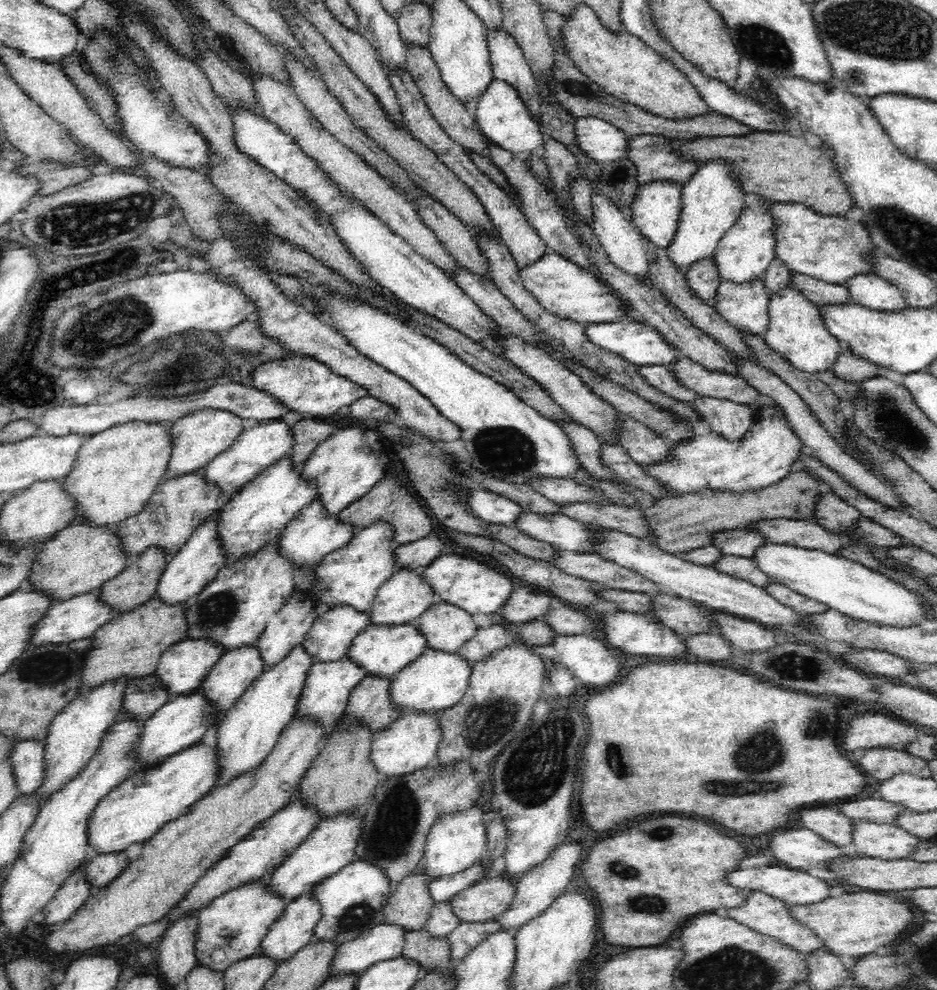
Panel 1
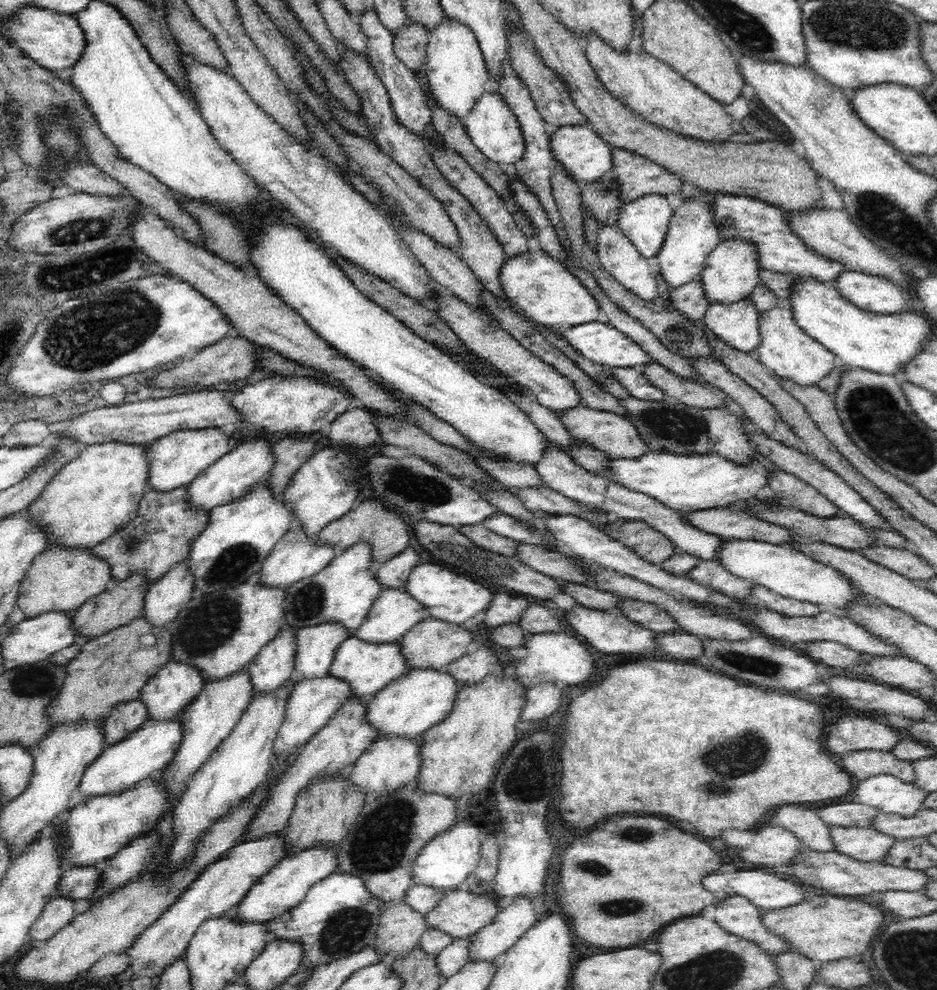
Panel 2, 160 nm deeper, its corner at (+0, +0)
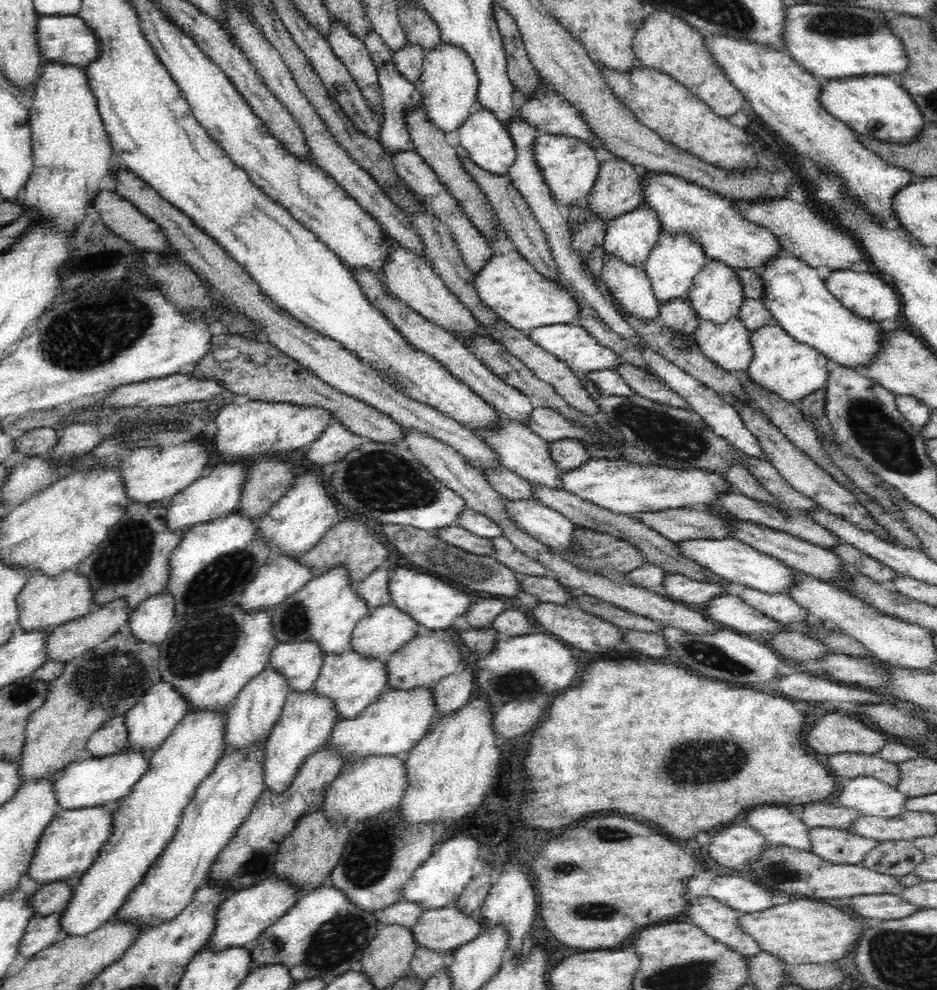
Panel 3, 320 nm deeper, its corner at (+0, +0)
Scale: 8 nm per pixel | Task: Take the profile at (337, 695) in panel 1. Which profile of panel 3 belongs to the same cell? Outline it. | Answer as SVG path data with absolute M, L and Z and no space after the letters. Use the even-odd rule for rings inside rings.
M291 691L283 705L282 715L274 725L273 732L266 741L266 756L264 764L264 786L272 792L283 792L294 780L294 774L302 766L306 757L320 749L332 733L333 726L341 718L338 717L337 706L330 697L322 697L314 691Z

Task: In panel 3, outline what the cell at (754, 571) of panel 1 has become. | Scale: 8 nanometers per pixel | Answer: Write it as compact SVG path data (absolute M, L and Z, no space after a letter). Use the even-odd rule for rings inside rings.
M666 573L661 585L664 597L682 604L702 604L726 592L724 584L714 584L708 580L692 580L681 574Z

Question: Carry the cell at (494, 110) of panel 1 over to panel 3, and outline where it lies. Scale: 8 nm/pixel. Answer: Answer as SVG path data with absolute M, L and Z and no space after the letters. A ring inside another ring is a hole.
M483 106L476 107L469 117L459 126L453 134L456 143L463 148L467 156L482 170L504 176L509 172L516 158L516 147L509 129L500 120Z

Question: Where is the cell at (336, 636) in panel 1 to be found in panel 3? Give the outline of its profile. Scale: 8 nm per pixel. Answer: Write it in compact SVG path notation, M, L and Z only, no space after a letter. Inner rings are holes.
M316 640L280 642L271 652L269 665L290 682L290 691L312 691L318 680L324 654Z

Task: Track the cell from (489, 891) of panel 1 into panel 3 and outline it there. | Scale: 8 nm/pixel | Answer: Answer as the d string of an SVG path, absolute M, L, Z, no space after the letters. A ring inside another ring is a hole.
M457 905L430 908L411 926L417 946L430 951L446 953L474 940L482 932L482 920L474 920Z

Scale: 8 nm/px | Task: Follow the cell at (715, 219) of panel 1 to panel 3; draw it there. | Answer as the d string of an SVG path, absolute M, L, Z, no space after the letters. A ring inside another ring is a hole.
M662 232L657 244L654 245L642 266L650 278L654 296L657 297L659 304L664 304L668 300L686 296L693 279L704 269L708 260L701 245L698 244L698 241L694 241L690 234Z

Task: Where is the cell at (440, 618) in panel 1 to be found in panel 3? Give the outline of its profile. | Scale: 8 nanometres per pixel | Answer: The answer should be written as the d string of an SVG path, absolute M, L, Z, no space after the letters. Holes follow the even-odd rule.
M420 636L408 640L402 648L384 660L388 669L387 689L418 689L434 686L450 674L458 673L464 667L460 646L452 640L438 640L432 636Z

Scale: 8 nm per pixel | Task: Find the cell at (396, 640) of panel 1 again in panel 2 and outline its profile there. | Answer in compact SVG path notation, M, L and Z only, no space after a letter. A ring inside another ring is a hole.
M348 637L342 641L330 665L329 676L342 678L350 685L351 697L372 698L390 682L402 677L407 671L404 648L400 641L387 641L386 644L370 644L358 637Z

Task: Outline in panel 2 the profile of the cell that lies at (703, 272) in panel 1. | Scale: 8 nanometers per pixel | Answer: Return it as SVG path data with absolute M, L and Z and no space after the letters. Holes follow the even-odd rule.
M700 276L670 291L668 310L679 312L684 319L700 320L707 311L709 302L706 298Z

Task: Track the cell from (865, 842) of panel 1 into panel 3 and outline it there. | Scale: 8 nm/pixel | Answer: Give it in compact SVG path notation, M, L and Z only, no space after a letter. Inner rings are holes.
M809 828L811 852L832 864L858 864L872 850L877 841L858 836L851 830Z

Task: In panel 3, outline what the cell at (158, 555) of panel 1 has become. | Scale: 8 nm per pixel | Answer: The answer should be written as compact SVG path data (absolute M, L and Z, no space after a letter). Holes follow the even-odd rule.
M122 596L118 600L110 600L108 604L94 607L90 613L84 614L76 620L68 620L66 623L58 625L58 628L48 634L48 639L45 640L47 660L67 663L76 656L82 656L90 648L108 640L114 633L127 628L129 616L128 600Z

